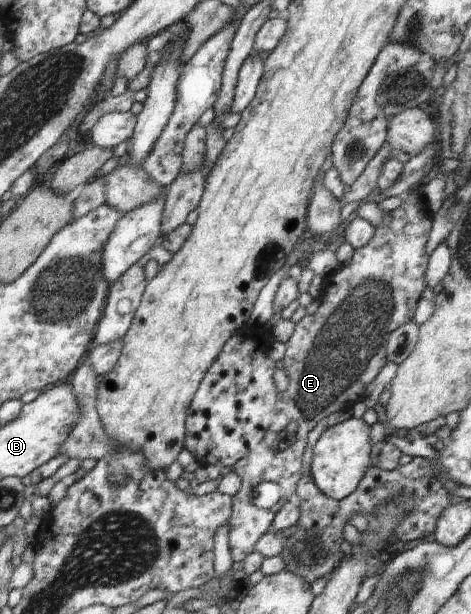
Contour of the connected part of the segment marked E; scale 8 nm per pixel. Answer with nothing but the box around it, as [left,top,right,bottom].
[228,189,433,562]

